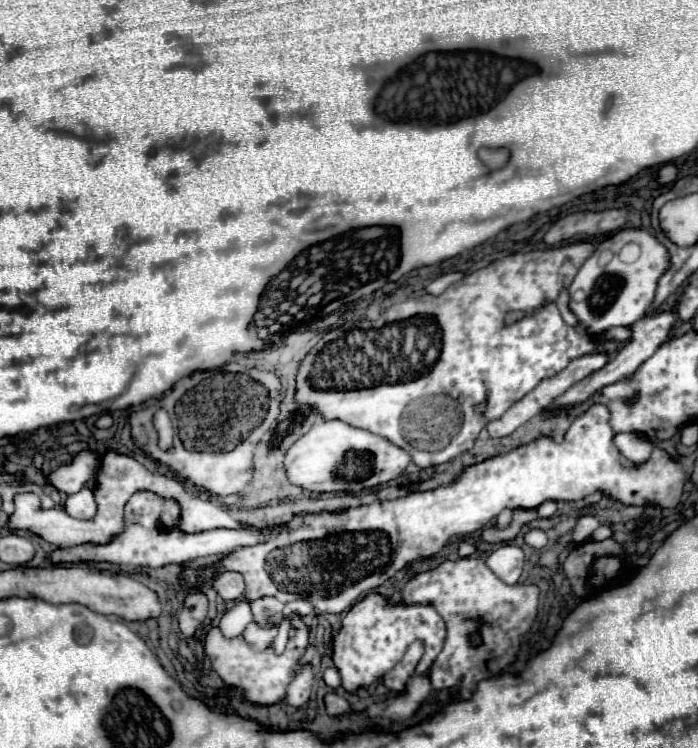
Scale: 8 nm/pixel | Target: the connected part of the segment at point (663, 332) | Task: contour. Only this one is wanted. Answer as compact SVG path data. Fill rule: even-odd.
M663 310L663 312L657 312L657 314L653 314L653 316L643 316L641 320L637 320L635 324L631 324L629 330L633 332L633 336L631 336L631 340L617 352L617 356L611 358L601 370L593 372L591 376L583 378L579 384L571 386L563 396L559 396L559 398L555 400L549 408L559 408L559 410L563 410L563 408L569 408L569 406L575 404L575 402L585 402L585 400L591 398L599 388L603 388L603 386L607 386L607 384L613 384L613 382L619 382L619 380L631 376L631 374L633 374L649 356L653 356L653 352L667 340L667 336L669 336L671 328L675 326L675 322L677 322L677 316L675 316L671 310Z

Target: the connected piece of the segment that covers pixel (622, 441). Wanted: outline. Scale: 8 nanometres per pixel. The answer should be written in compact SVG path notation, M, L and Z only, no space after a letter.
M623 432L623 434L615 434L613 436L613 444L619 448L619 452L631 460L633 464L641 464L646 462L652 451L652 442L639 434Z

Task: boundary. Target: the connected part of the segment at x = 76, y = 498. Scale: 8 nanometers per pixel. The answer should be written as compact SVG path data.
M83 488L81 492L71 494L65 500L65 510L73 518L81 518L81 520L93 518L95 510L97 510L97 504L95 504L95 498L93 498L93 490L91 488Z

